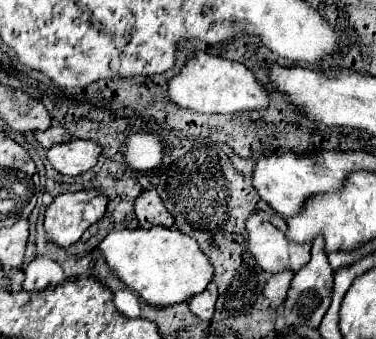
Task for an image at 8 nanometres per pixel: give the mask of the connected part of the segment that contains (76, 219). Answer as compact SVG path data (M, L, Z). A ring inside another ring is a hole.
M97 190L55 196L45 210L45 232L57 246L75 244L81 234L105 214L107 198Z

